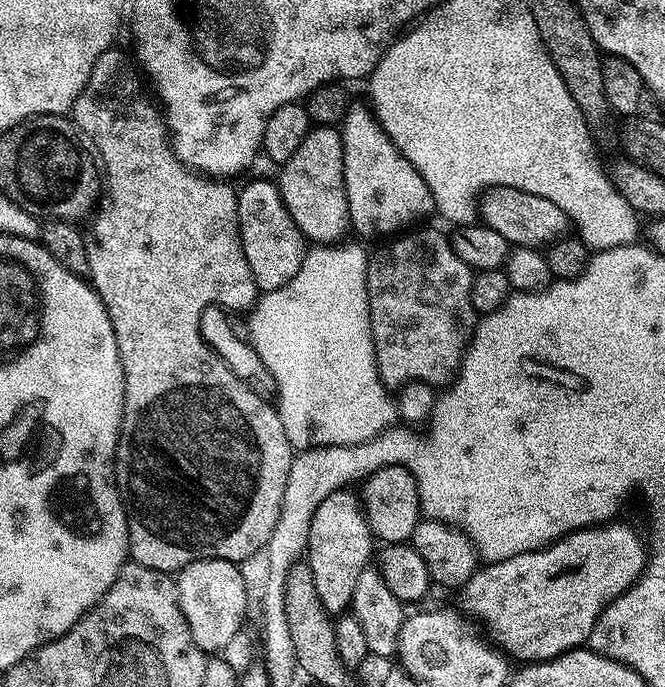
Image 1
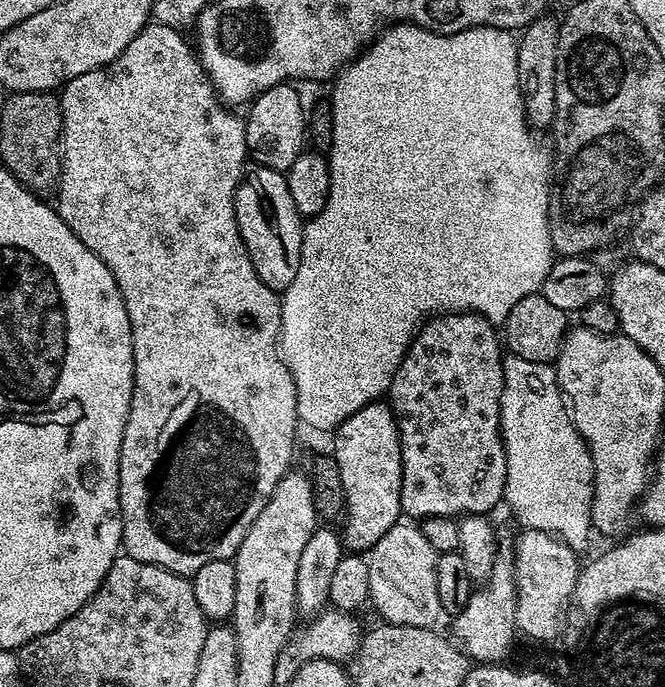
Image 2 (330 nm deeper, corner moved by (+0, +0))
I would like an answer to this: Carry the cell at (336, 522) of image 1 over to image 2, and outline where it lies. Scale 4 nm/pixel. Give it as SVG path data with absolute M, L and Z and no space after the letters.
M373 402L362 406L352 416L334 429L331 437L334 457L341 475L343 490L342 541L345 549L360 554L372 548L401 519L400 491L402 490L402 458L400 457L400 431L396 429L396 418L391 407L384 402Z

